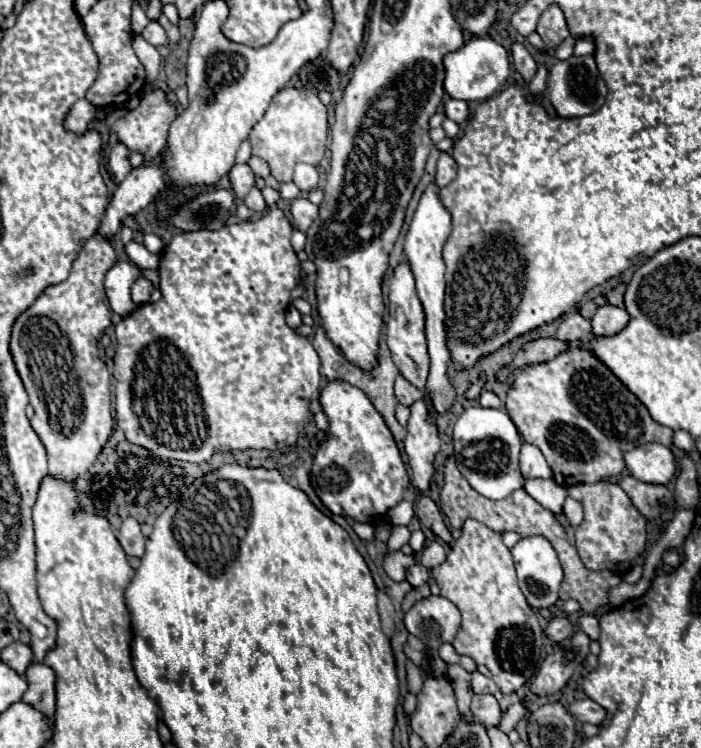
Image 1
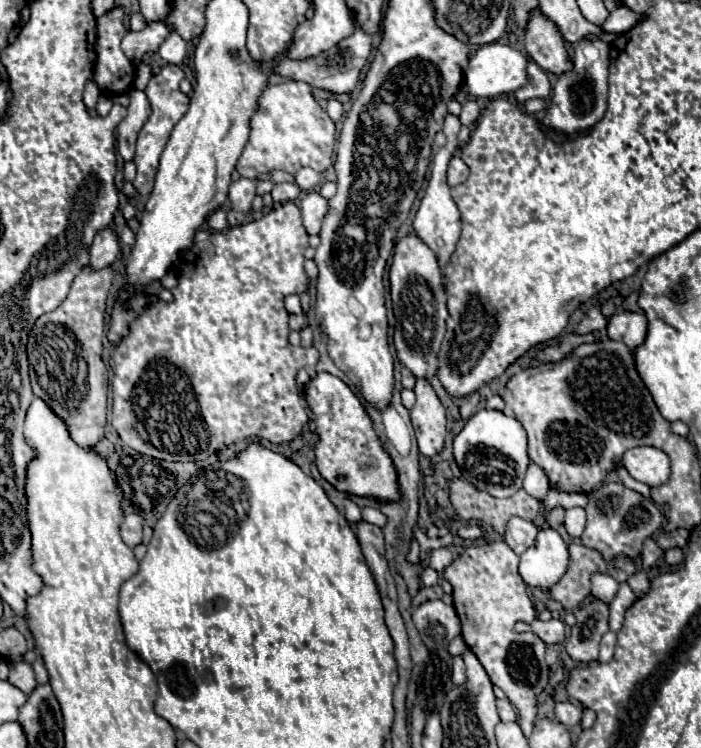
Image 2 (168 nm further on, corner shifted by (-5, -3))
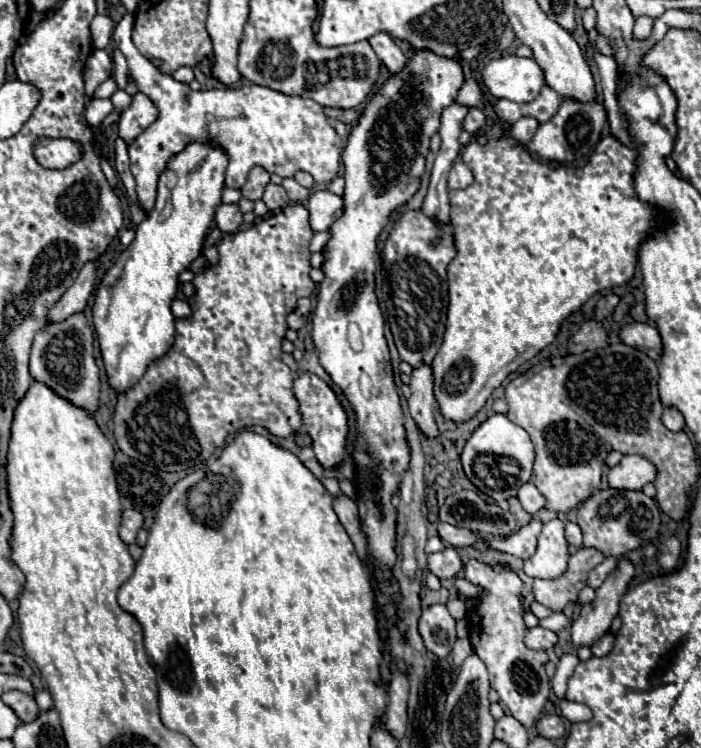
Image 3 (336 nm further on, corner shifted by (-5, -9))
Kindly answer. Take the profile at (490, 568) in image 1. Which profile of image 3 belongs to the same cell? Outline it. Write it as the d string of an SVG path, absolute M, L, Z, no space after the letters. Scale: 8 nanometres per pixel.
M470 560L464 566L466 580L482 586L486 590L486 598L476 606L470 614L470 640L474 652L486 664L490 672L490 686L498 692L500 702L510 710L510 714L522 722L526 728L534 726L548 696L550 696L550 680L544 672L544 664L548 662L546 652L530 650L524 646L526 626L522 620L524 608L520 602L522 580L510 566L488 566L478 560Z

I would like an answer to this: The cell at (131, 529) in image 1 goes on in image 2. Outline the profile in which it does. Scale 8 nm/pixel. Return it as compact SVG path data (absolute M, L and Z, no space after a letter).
M128 514L124 518L124 524L122 524L120 532L122 532L122 540L130 548L142 544L142 518L138 514Z

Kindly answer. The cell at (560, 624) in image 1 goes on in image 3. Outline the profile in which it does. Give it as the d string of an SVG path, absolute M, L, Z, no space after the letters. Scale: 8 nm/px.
M540 626L530 628L528 634L526 634L526 638L524 638L524 644L528 648L532 648L532 650L548 650L556 642L558 642L556 634L552 630L546 630L546 628L540 628Z

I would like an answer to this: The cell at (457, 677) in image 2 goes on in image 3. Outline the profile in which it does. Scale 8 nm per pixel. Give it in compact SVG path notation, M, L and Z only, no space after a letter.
M458 638L454 648L452 648L452 660L456 664L456 670L460 668L460 664L464 662L466 656L470 656L474 652L474 648L470 646L470 638Z

